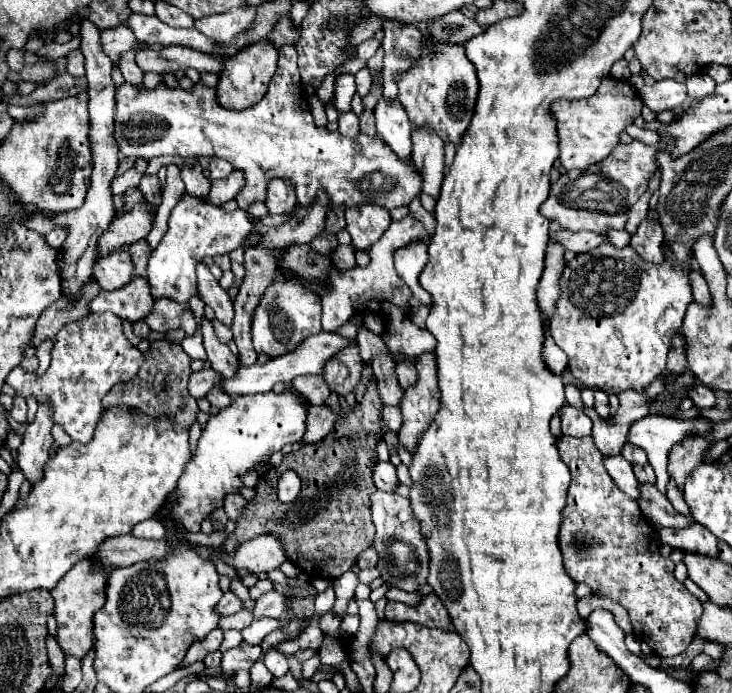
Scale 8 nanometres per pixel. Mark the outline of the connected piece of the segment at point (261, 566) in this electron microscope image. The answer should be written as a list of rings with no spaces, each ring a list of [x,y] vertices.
[[[263,533],[251,541],[245,541],[233,553],[227,553],[225,549],[213,551],[211,547],[203,547],[203,545],[197,545],[197,553],[205,561],[211,561],[213,555],[219,555],[229,567],[237,571],[247,569],[251,573],[273,571],[273,569],[279,569],[287,561],[285,545],[281,539],[273,537],[273,533]]]

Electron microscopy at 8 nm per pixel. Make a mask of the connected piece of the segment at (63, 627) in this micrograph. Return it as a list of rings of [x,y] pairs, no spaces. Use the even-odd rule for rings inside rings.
[[[91,559],[79,561],[51,591],[55,599],[55,619],[57,619],[57,643],[65,655],[73,655],[77,659],[83,659],[93,645],[91,635],[91,621],[93,613],[101,609],[105,603],[105,577],[109,571],[93,571]]]

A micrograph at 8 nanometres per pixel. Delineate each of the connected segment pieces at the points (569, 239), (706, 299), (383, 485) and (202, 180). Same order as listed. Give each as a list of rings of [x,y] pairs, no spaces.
[[[551,227],[551,241],[557,239],[565,245],[565,249],[569,251],[575,251],[575,253],[587,253],[603,243],[607,243],[607,237],[605,235],[599,235],[599,233],[593,233],[593,231],[565,231],[565,229],[555,229]]]
[[[691,271],[691,287],[693,291],[693,297],[699,305],[711,305],[711,293],[709,293],[709,287],[707,283],[697,271]]]
[[[377,461],[377,469],[373,469],[373,483],[377,485],[377,489],[381,489],[385,493],[395,493],[397,485],[399,485],[395,465]]]
[[[199,165],[181,167],[181,179],[183,179],[185,191],[189,195],[205,199],[209,195],[209,191],[211,191],[211,181],[209,181],[209,177],[203,175],[203,169]]]

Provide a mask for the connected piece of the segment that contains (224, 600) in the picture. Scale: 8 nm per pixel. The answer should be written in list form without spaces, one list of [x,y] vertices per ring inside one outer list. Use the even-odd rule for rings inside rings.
[[[227,591],[227,593],[221,597],[221,601],[217,603],[217,611],[219,611],[221,615],[233,615],[233,613],[237,613],[241,607],[243,607],[243,601],[241,601],[235,593],[231,593],[231,591]]]

